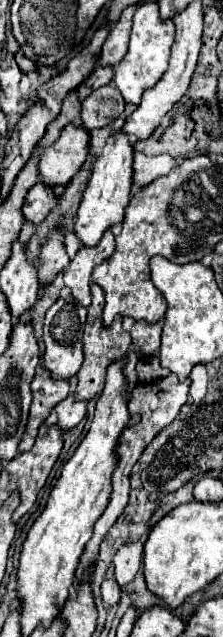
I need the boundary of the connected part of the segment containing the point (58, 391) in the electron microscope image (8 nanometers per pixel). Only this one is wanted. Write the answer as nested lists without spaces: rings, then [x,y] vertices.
[[[38,368],[32,380],[32,408],[24,436],[18,444],[18,452],[32,448],[40,424],[46,420],[50,410],[70,394],[68,380],[54,380],[46,368]]]

